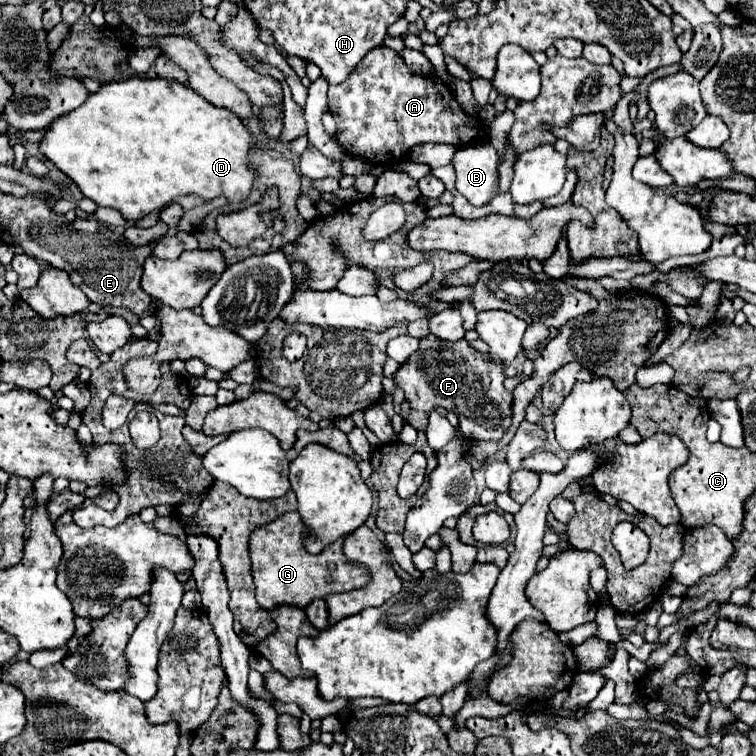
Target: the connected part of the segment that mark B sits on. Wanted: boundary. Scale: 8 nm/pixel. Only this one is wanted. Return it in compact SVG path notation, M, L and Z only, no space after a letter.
M492 143L460 147L452 159L456 189L476 207L488 205L498 191L498 153Z

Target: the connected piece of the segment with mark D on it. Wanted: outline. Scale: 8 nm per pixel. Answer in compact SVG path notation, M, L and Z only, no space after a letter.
M140 77L104 83L84 105L52 121L40 143L42 155L64 171L82 189L84 197L102 207L118 209L126 221L142 219L182 195L198 195L204 201L226 197L230 203L248 199L258 177L258 169L256 175L250 169L252 149L254 135L232 111L210 105L186 85Z

